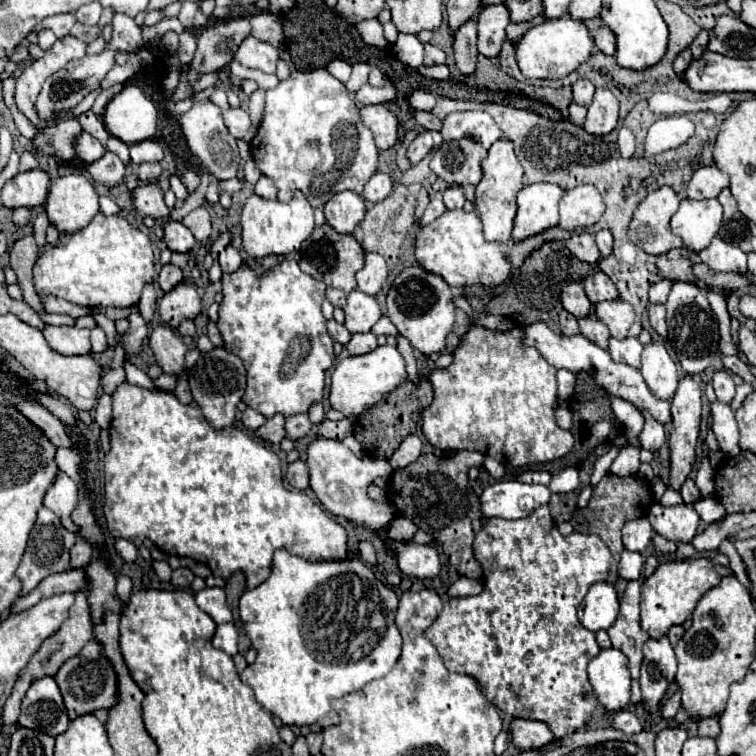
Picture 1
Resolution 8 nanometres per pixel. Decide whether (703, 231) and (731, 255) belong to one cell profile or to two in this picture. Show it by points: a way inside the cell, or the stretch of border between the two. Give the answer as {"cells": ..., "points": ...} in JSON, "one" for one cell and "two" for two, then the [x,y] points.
{"cells":"two","points":[[697,253],[700,253],[702,250],[704,250],[704,248],[707,248],[712,243],[712,240],[718,236]]}

